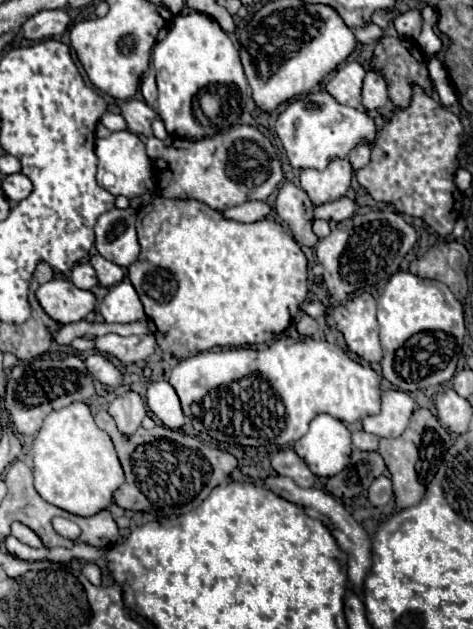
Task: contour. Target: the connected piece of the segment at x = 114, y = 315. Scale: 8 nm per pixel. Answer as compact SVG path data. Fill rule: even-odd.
M123 280L109 290L109 294L99 304L99 312L105 322L131 324L137 320L145 320L143 306L129 280Z

